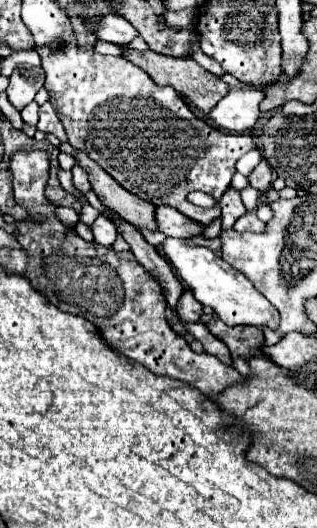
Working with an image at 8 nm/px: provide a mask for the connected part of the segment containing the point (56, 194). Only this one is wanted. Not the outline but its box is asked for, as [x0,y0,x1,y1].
[45,157,81,213]

